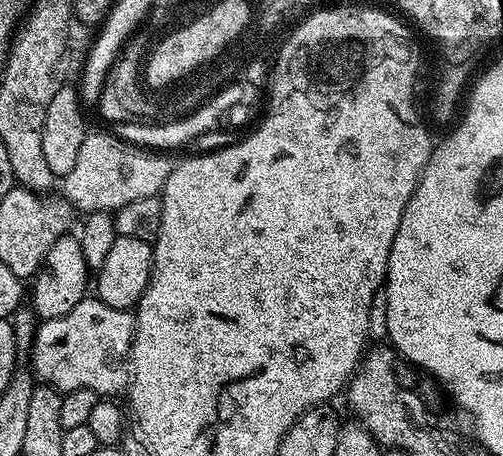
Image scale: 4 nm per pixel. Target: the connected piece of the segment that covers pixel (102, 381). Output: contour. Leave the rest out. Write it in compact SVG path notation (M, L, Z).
M96 299L75 303L67 315L38 324L31 354L36 380L62 395L76 389L90 389L98 395L124 394L131 384L127 362L133 351L134 332L135 317L128 309L107 307Z

